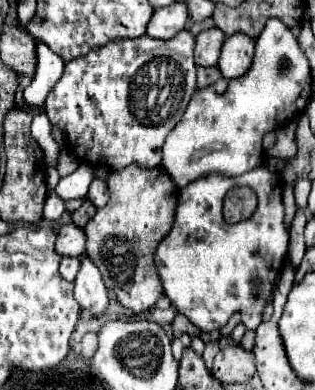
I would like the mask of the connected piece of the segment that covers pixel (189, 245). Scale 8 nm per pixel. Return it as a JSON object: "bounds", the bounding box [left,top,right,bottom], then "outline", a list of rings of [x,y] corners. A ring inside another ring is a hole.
{"bounds":[154,165,288,329],"outline":[[[258,165],[238,177],[210,175],[184,187],[178,199],[174,227],[158,243],[154,263],[164,295],[198,329],[220,329],[236,311],[248,329],[256,329],[262,323],[264,303],[272,299],[276,277],[284,267],[286,249],[288,233],[284,229],[282,179],[270,173],[266,165]],[[232,187],[250,187],[258,195],[258,209],[248,221],[228,225],[222,219],[222,205]],[[256,283],[260,283],[258,293],[254,293]]]}

